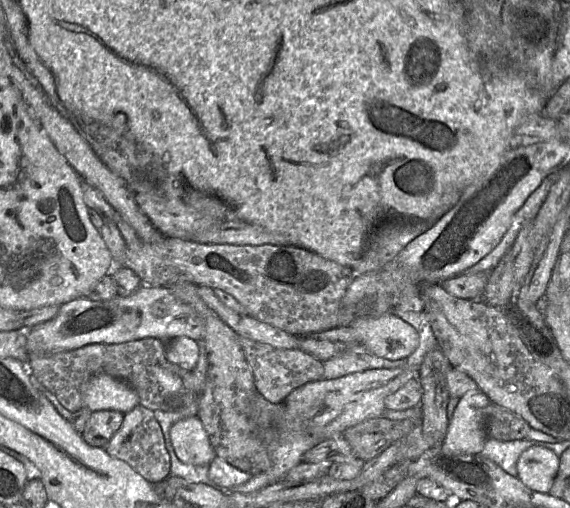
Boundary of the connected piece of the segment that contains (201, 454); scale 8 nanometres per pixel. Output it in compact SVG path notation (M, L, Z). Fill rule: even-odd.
M198 416L176 422L170 435L177 456L184 463L208 466L217 456Z

